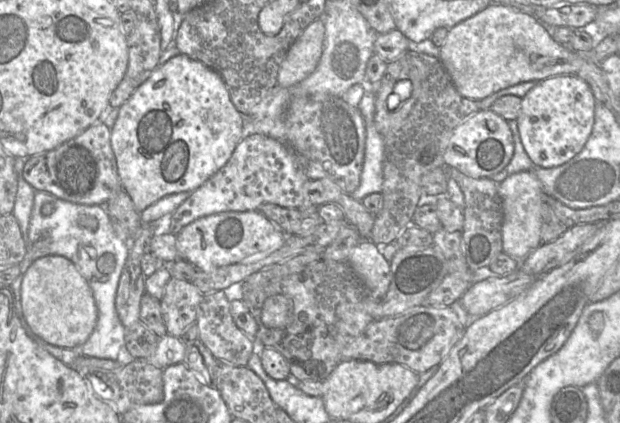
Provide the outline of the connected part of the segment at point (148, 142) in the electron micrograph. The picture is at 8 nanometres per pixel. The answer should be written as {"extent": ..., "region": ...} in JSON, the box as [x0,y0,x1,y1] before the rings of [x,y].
{"extent":[111,54,244,212],"region":[[[179,54],[152,72],[132,96],[119,107],[111,129],[111,145],[122,188],[142,212],[161,198],[179,192],[193,192],[221,169],[244,137],[244,119],[231,101],[223,78],[202,62]]]}

